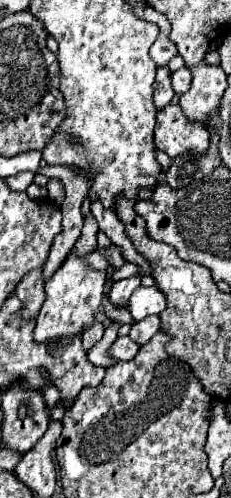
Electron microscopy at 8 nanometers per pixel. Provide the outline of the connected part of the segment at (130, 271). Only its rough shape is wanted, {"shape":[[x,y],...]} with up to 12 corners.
{"shape":[[125,263],[113,273],[113,281],[141,275],[139,265]]}

